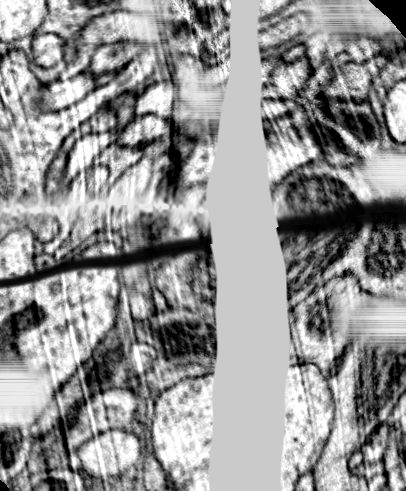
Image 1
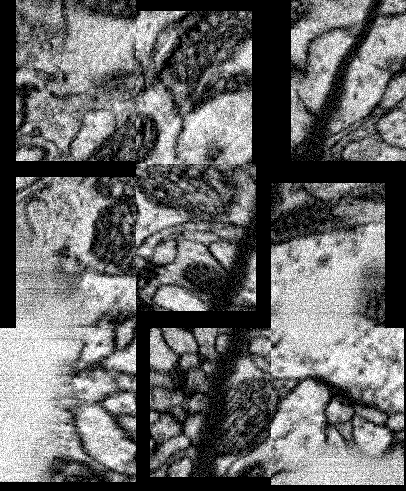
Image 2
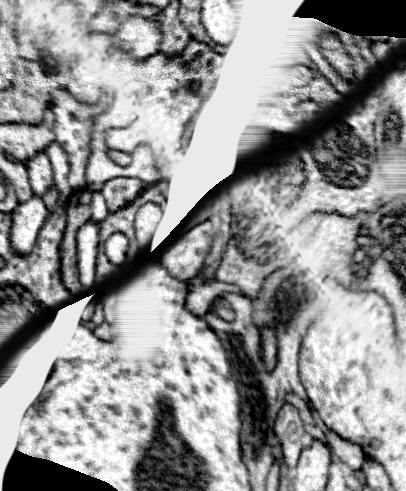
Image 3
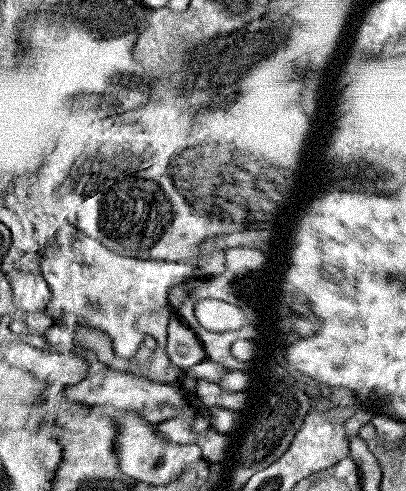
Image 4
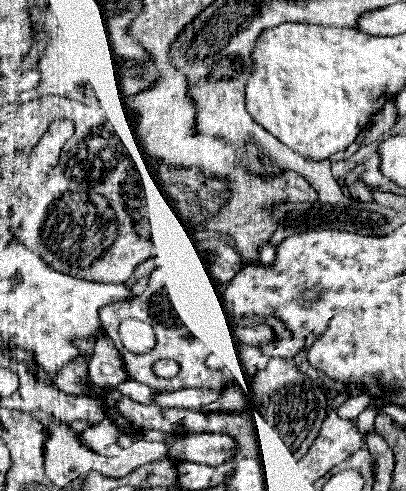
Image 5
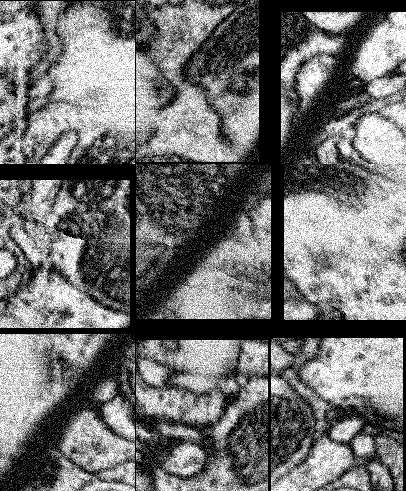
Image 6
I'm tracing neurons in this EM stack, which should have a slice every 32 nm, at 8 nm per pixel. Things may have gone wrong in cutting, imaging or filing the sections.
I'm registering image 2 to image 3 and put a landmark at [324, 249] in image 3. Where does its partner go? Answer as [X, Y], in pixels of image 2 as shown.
[226, 127]

